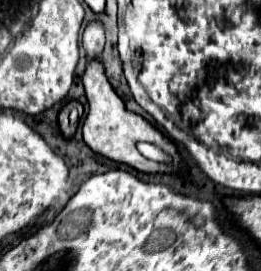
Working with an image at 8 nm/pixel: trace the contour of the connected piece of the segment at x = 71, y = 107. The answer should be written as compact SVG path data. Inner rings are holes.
M67 101L63 105L63 109L59 111L59 127L65 137L75 135L75 129L77 129L81 115L83 115L83 105L79 101Z

